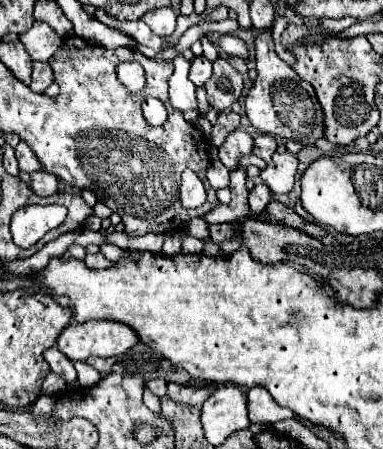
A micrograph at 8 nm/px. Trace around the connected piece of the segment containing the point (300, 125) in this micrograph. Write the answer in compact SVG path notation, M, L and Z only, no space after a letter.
M271 26L255 36L255 64L257 78L245 98L245 112L253 128L275 138L295 140L305 146L315 144L323 136L323 110L315 100L315 90L309 82L301 80L291 66L287 66L275 52Z

